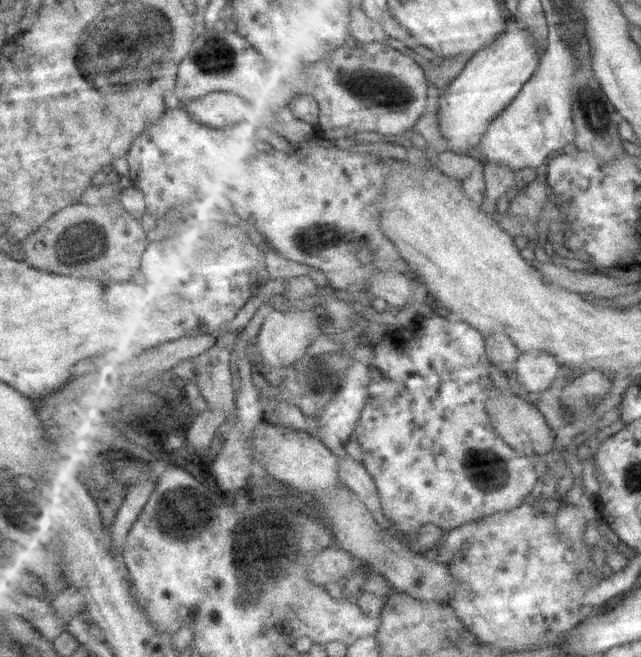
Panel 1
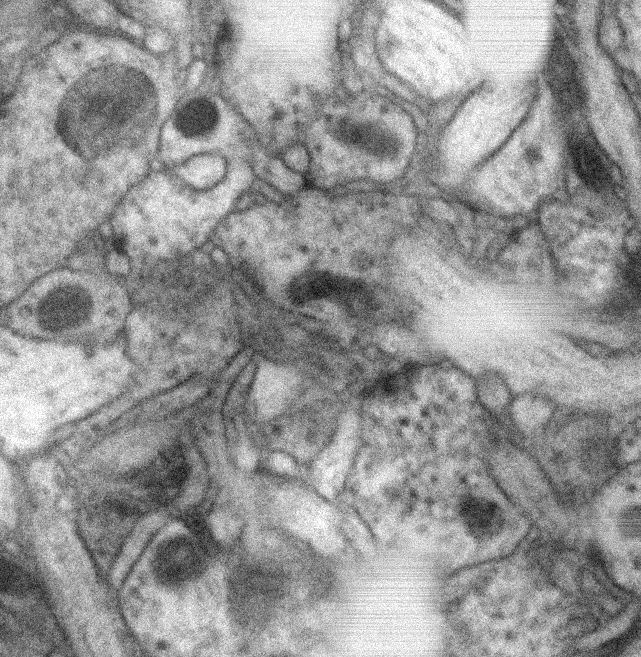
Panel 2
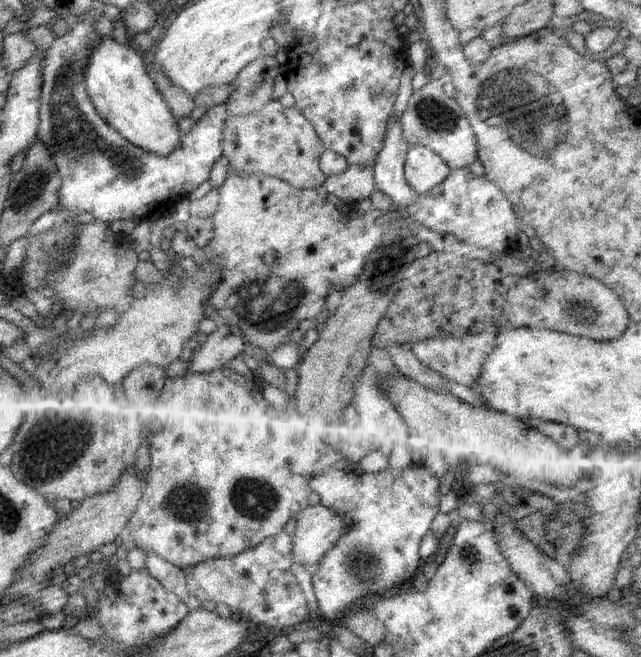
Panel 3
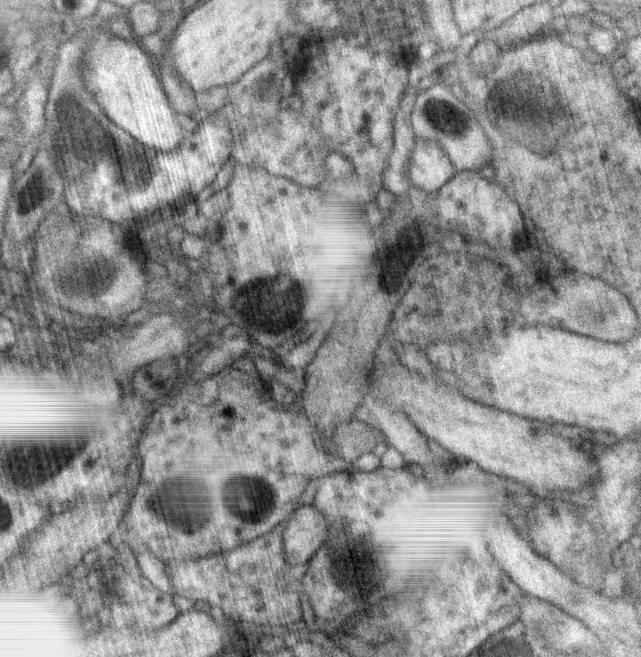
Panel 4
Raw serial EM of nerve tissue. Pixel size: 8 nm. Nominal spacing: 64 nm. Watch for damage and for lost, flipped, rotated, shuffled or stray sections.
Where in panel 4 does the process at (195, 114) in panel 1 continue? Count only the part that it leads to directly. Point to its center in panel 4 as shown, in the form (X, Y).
(429, 167)

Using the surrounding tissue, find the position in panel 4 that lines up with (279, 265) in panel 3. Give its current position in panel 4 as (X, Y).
(287, 265)

